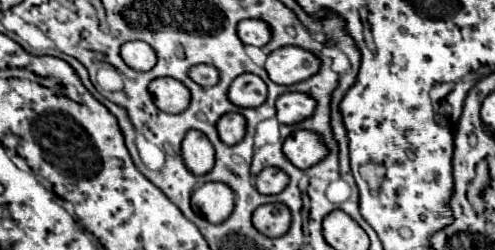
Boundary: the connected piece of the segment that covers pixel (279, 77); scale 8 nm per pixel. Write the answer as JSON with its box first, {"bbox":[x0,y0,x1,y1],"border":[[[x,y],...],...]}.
{"bbox":[265,45,321,85],"border":[[[289,45],[273,51],[267,57],[265,69],[271,81],[279,85],[293,85],[315,75],[321,69],[321,59],[313,51]]]}

